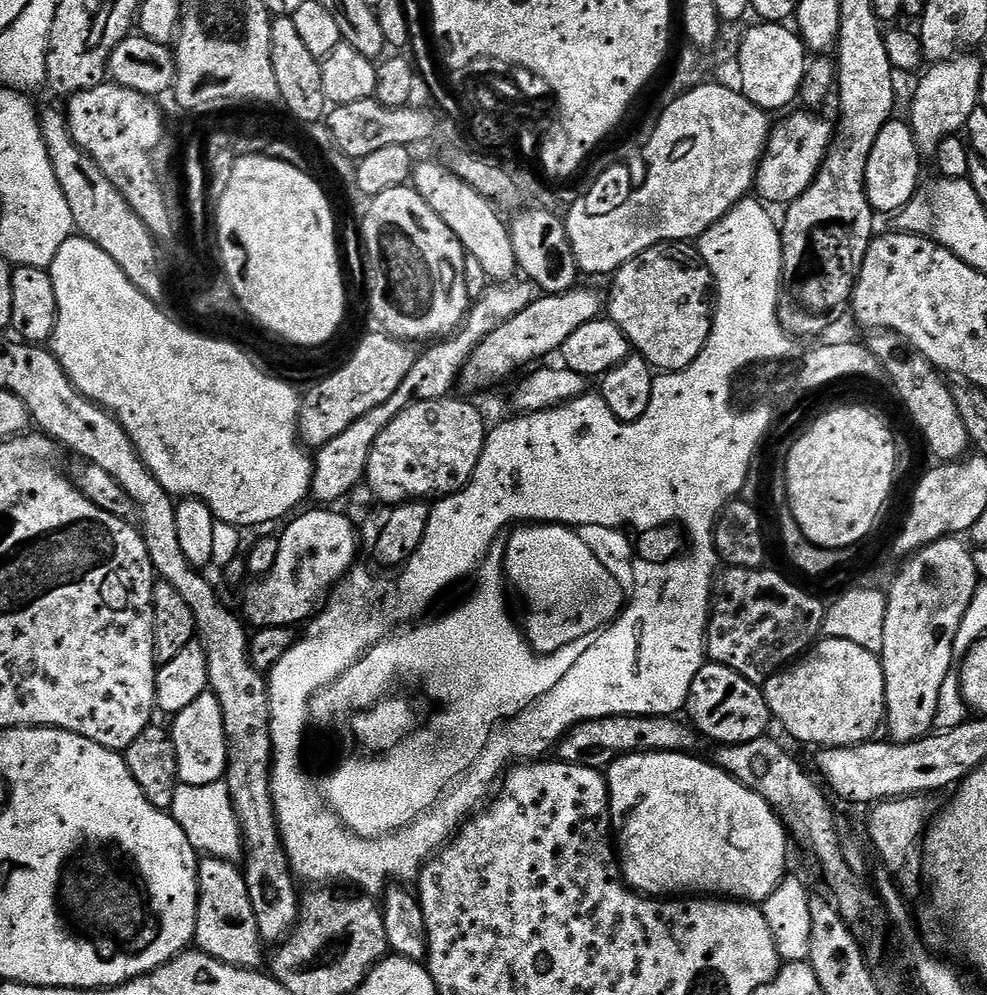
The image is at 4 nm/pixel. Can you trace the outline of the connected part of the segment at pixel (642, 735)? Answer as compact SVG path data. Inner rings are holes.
M607 716L606 718L602 718L601 720L585 720L583 724L577 725L572 731L568 732L566 736L564 736L563 740L560 742L558 748L558 752L560 752L561 756L559 756L563 761L566 761L570 764L581 764L582 766L586 766L587 768L599 768L601 770L606 770L610 767L614 761L620 760L624 756L633 756L636 752L687 752L691 753L693 751L692 748L696 744L696 740L698 741L698 733L693 727L691 723L685 722L683 724L680 721L680 718L676 716Z

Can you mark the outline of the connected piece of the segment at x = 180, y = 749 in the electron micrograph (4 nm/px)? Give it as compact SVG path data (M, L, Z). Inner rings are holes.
M211 690L204 692L190 706L174 716L170 735L178 758L181 784L210 786L219 784L228 774L228 738L224 714L218 698Z

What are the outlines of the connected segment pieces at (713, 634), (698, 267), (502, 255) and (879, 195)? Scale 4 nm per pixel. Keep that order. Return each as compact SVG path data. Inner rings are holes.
M763 568L727 569L724 596L715 601L710 618L706 656L711 663L725 664L750 682L763 686L776 673L798 661L824 631L826 604L795 588L780 572Z
M680 242L655 244L611 277L612 294L607 296L606 312L613 324L626 334L629 345L661 373L687 372L688 367L708 345L714 319L714 277L710 269L691 247Z
M424 160L415 165L412 170L411 187L415 188L422 198L450 226L450 230L462 242L465 253L482 266L482 270L492 282L512 282L517 279L518 265L512 239L508 233L509 225L504 224L502 217L496 213L497 205L488 197L478 194L474 186L466 186L459 180L451 167L435 164L432 160Z
M899 118L889 120L872 147L866 168L866 188L868 201L873 213L900 212L916 196L920 184L920 159L922 153L911 127Z

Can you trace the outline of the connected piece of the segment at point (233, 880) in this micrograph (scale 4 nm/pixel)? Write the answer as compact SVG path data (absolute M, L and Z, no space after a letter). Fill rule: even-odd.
M209 856L199 861L200 902L196 915L195 947L230 966L259 969L264 960L265 941L260 939L258 918L250 906L250 890L243 871L233 861Z

